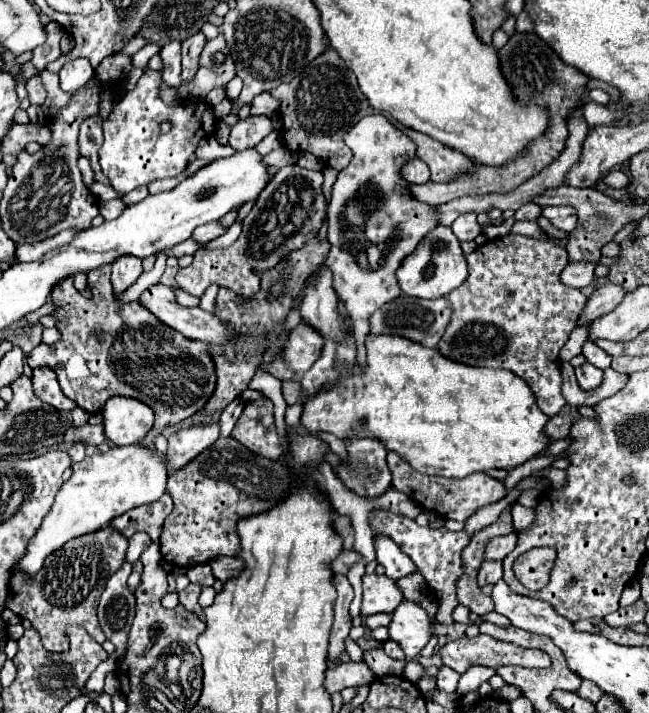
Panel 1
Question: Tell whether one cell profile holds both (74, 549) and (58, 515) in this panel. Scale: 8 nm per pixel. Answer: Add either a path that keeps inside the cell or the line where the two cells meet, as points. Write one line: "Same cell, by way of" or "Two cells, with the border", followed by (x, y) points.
Two cells, with the border (41, 571), (45, 560), (53, 552), (62, 548), (69, 540), (85, 536), (85, 534), (92, 534), (101, 530), (101, 528), (108, 527)

